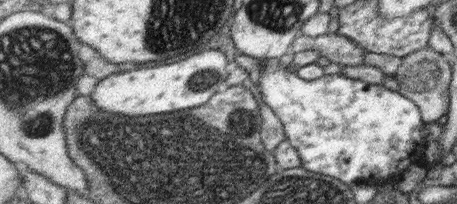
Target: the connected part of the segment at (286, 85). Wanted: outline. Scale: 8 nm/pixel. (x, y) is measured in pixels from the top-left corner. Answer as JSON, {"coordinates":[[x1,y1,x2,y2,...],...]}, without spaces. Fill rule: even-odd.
{"coordinates":[[260,59,260,77,259,88,263,99,276,114,276,117,280,119,285,127,285,133,287,139,291,142,291,145,299,152,302,164,306,170,320,173,323,175,331,176,335,179,342,179,342,182,350,184,350,182,356,182,356,180,362,180,362,182,376,182,376,180,384,180,388,182,388,178,396,178,396,176,402,176,406,172,406,168,413,162,422,160,424,154,424,148,428,141,422,140,422,130,424,130,424,120,421,114,421,110,418,108,416,102,413,99,408,99,406,96,402,96,398,91,392,91,385,88,380,84,370,84,369,82,359,81,358,79,348,78,344,74,325,75,318,80,304,80,299,77,297,72,293,73,288,68,278,63,278,59]]}

